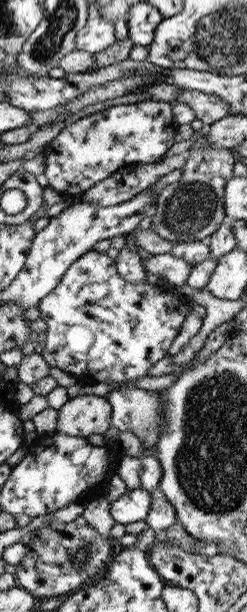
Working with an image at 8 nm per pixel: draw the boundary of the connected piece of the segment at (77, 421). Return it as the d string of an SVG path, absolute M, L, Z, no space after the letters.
M79 393L75 397L68 399L57 410L57 421L55 430L67 436L87 438L90 434L103 434L111 426L111 406L105 396Z

